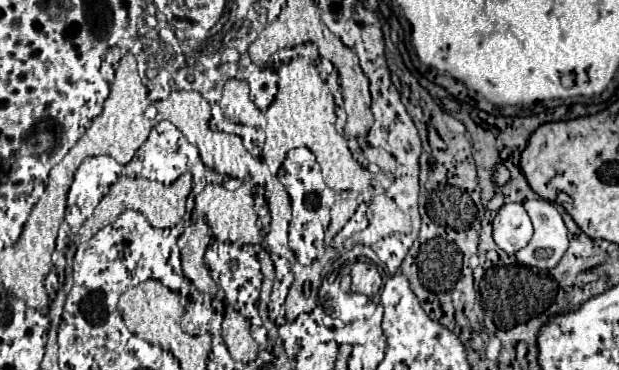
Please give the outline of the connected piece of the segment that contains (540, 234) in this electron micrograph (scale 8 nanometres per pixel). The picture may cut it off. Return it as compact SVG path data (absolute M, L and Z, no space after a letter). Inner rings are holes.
M544 199L524 201L534 225L532 241L516 253L516 259L528 267L552 269L568 249L568 229L558 209Z

